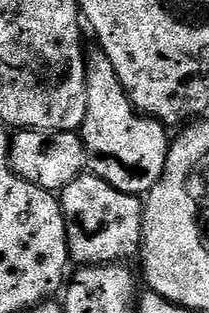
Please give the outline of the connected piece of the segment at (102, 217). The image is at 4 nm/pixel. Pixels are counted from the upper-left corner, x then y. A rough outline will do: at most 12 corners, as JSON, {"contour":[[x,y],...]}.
{"contour":[[96,175],[63,188],[76,264],[140,252],[143,203]]}

